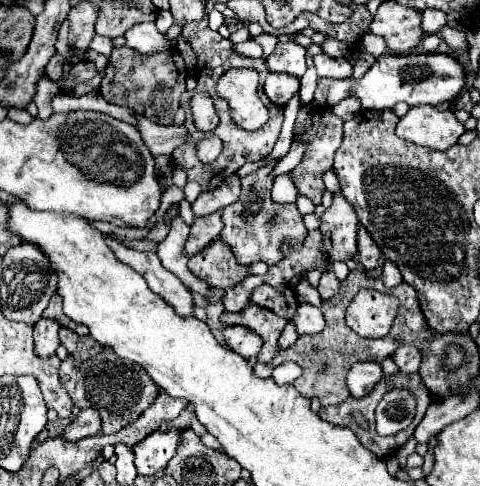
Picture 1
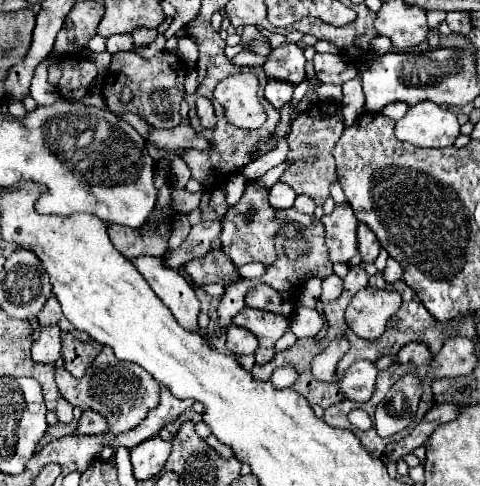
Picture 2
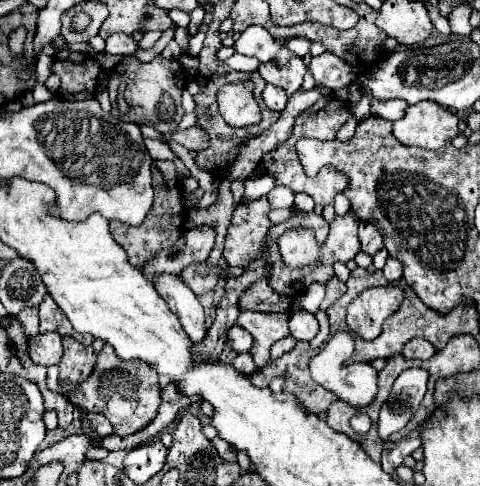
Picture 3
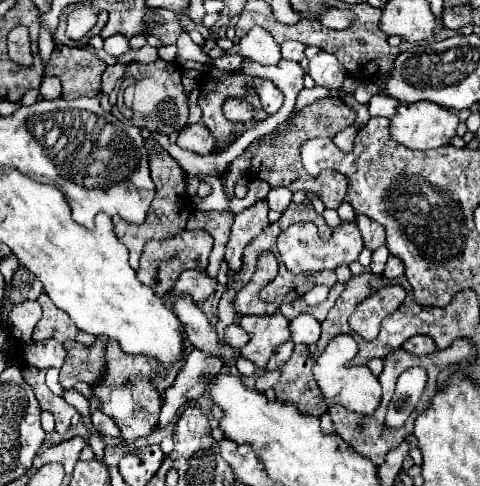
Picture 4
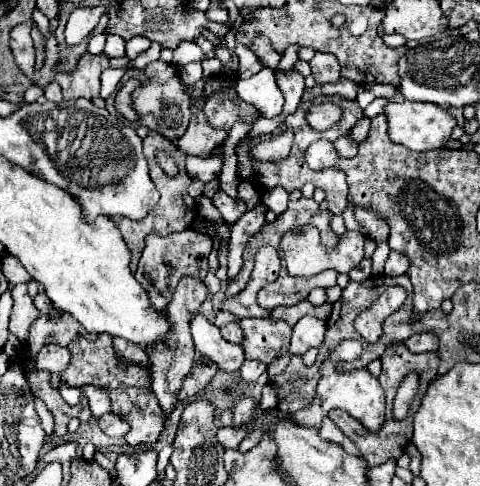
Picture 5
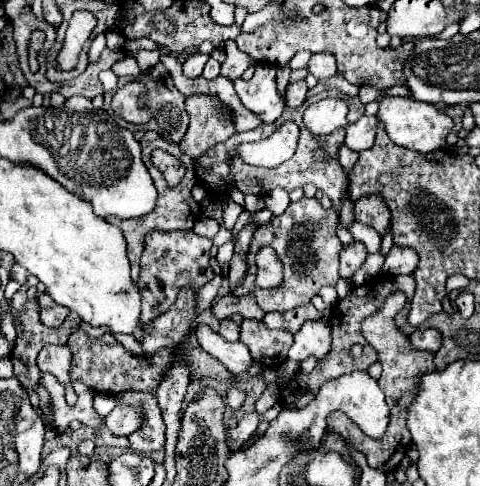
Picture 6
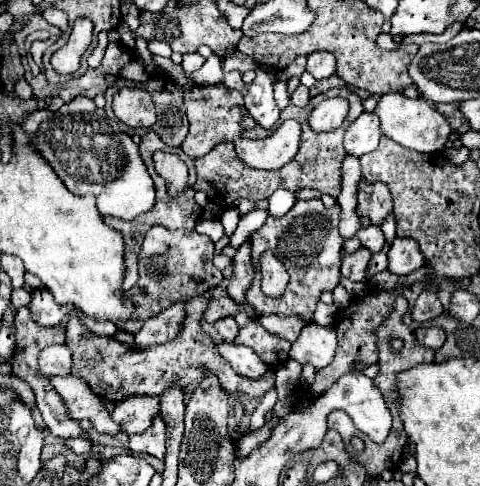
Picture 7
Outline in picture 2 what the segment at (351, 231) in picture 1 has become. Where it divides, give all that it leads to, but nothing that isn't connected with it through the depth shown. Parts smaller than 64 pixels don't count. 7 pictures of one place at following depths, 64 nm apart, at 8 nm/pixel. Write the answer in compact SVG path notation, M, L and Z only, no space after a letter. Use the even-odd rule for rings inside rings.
M350 204L336 206L332 214L322 216L322 224L326 228L326 246L330 262L348 262L352 256L358 254L356 244L358 220Z

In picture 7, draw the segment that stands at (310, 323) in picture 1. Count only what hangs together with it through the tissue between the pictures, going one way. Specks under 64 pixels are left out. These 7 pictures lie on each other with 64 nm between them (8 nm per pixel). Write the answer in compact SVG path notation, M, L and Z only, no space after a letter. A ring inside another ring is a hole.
M314 322L306 324L290 348L290 358L300 364L312 364L314 368L324 368L334 358L336 332L332 326L324 328Z

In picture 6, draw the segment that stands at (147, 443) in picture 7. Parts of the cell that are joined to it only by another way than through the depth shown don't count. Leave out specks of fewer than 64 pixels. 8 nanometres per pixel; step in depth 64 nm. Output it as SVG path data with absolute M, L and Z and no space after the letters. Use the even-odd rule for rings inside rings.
M130 390L130 392L114 394L114 400L116 400L116 404L140 404L140 408L144 412L142 414L144 416L142 426L128 436L132 450L150 452L150 450L158 450L158 448L164 446L166 426L162 422L160 408L158 408L158 402L156 402L154 394Z

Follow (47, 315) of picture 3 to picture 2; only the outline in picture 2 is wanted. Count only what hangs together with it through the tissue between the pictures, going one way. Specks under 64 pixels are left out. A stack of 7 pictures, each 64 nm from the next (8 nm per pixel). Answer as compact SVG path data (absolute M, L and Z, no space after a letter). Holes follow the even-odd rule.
M50 296L44 310L40 312L38 320L40 320L40 324L56 324L56 326L60 326L60 330L68 330L68 332L74 330L72 324L68 324L68 320L64 320L64 314L60 312L60 304L58 304L56 296Z

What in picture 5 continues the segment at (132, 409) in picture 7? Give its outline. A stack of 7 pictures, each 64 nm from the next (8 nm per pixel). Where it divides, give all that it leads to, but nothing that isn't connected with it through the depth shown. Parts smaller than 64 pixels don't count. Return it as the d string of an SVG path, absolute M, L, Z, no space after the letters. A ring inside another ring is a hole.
M102 414L100 418L98 418L98 426L100 426L100 430L106 434L106 436L112 436L112 438L122 438L126 432L128 432L128 424L124 424L122 420L120 420L120 416L116 416L116 414Z

